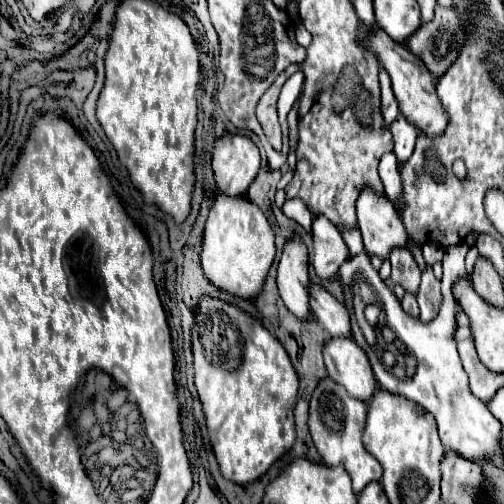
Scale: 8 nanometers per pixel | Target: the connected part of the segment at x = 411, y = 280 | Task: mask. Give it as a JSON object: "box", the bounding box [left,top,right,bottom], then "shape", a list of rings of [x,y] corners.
{"box":[389,247,421,295],"shape":[[[397,247],[391,251],[389,261],[391,262],[391,281],[403,285],[405,291],[417,295],[417,289],[421,283],[421,273],[419,273],[419,267],[417,267],[413,255],[405,247]]]}

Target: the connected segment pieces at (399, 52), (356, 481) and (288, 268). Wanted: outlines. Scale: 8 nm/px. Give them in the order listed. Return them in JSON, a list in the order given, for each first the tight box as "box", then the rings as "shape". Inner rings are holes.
[{"box":[365,29,449,135],"shape":[[[375,29],[373,33],[365,31],[365,47],[371,53],[375,53],[379,59],[379,65],[387,69],[403,117],[417,129],[425,131],[425,135],[439,135],[441,131],[445,131],[449,123],[449,115],[445,115],[445,109],[441,107],[441,101],[437,97],[435,77],[421,63],[421,59],[417,59],[405,45],[389,39],[389,35],[385,35],[385,31],[381,29]]]},{"box":[309,377,381,493],"shape":[[[329,377],[319,381],[317,389],[313,391],[311,409],[309,409],[309,431],[311,431],[313,443],[319,455],[323,457],[325,465],[345,467],[345,471],[351,475],[355,493],[359,493],[367,483],[381,479],[381,465],[363,447],[363,441],[361,441],[361,435],[365,429],[365,415],[367,415],[367,405],[359,399],[349,397],[347,391]]]},{"box":[277,239,311,321],"shape":[[[291,239],[285,243],[277,269],[277,285],[285,307],[301,321],[311,319],[311,281],[307,273],[307,247],[299,239]]]}]

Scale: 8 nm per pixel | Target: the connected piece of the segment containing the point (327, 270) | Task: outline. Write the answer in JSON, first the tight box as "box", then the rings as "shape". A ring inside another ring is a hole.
{"box":[313,215,349,279],"shape":[[[317,215],[313,219],[313,265],[321,279],[335,279],[339,275],[341,263],[349,259],[349,249],[341,237],[341,231],[325,219],[325,215]]]}

